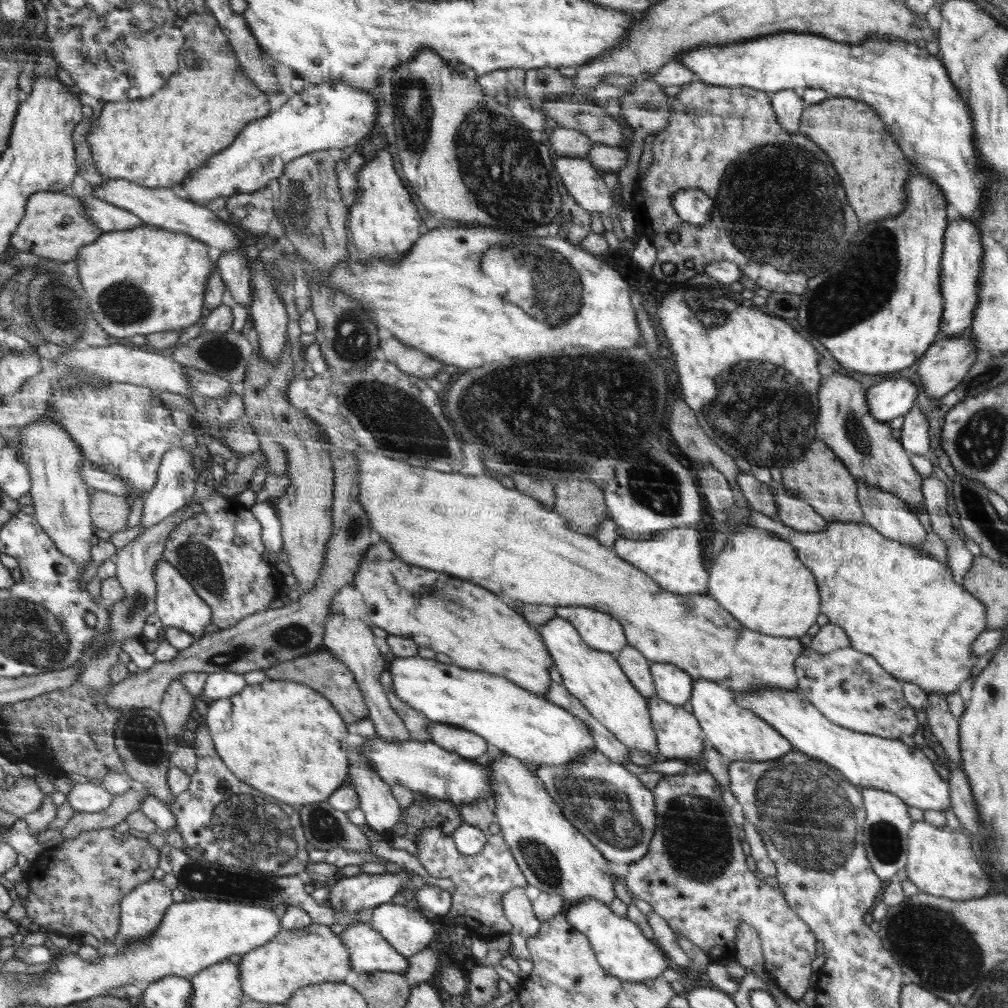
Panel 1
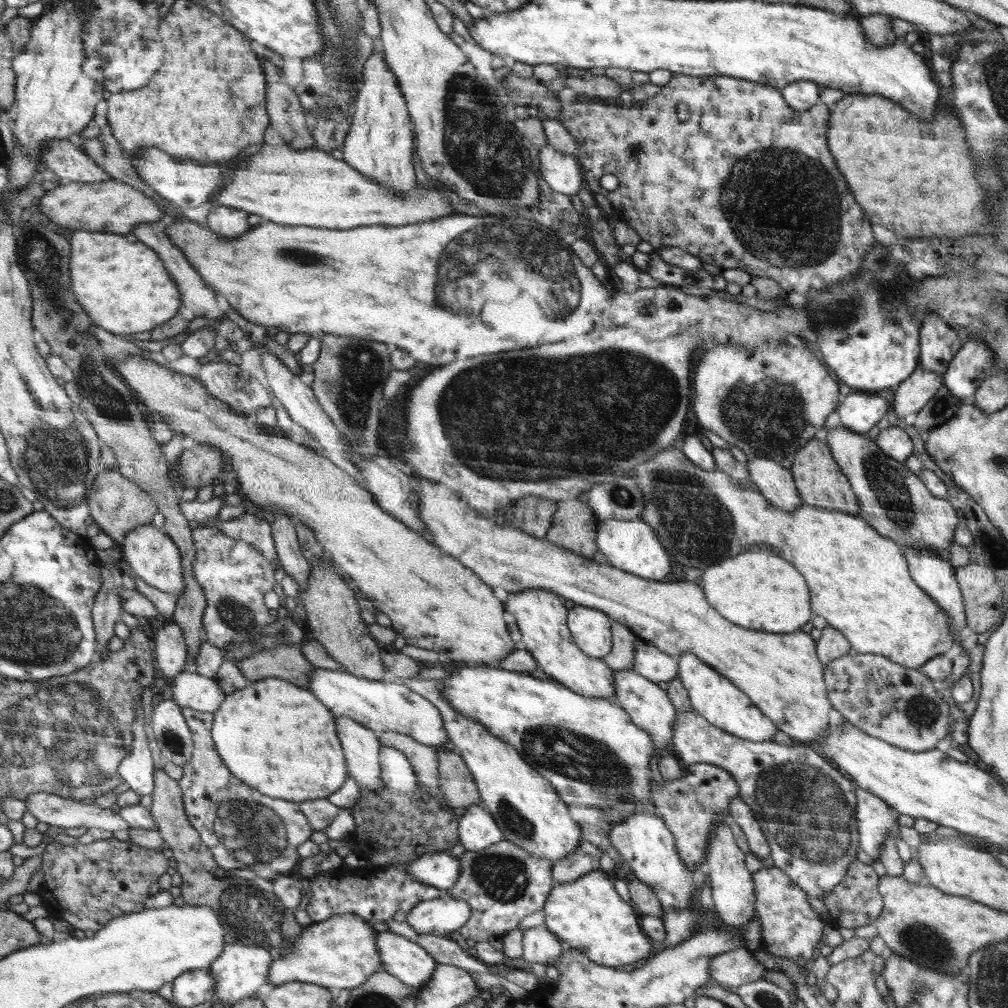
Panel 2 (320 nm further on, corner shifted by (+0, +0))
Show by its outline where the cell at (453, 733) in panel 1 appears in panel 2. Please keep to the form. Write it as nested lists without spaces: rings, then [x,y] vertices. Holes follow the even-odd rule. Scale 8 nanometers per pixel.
[[[316,669],[309,677],[309,691],[315,693],[335,717],[351,718],[377,734],[389,730],[411,736],[414,740],[436,749],[449,747],[443,715],[439,708],[427,697],[420,696],[420,693],[408,688],[407,684],[404,685],[400,681],[368,680],[344,671],[328,669]]]

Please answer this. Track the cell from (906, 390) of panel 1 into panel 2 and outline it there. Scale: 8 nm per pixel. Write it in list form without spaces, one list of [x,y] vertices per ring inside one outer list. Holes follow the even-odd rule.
[[[875,392],[850,394],[837,408],[840,424],[852,432],[868,432],[888,412],[888,403]]]

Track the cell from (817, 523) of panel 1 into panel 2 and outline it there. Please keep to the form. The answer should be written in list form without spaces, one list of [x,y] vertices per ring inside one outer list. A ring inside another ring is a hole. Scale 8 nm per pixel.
[[[761,455],[746,465],[749,479],[773,505],[788,512],[801,507],[795,480],[792,480],[790,470],[780,466],[779,460]]]

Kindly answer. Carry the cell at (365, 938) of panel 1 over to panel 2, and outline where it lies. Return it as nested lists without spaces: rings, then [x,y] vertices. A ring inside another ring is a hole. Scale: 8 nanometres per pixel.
[[[392,932],[377,934],[376,949],[381,956],[381,970],[417,989],[432,979],[438,966],[438,962],[422,945]]]

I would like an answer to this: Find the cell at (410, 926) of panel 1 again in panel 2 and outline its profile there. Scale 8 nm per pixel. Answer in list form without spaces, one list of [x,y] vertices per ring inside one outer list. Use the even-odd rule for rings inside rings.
[[[446,892],[438,896],[437,899],[425,900],[419,903],[412,911],[407,913],[407,923],[410,928],[418,934],[430,934],[436,936],[446,936],[447,933],[459,930],[471,915],[469,904],[462,899],[452,896]]]

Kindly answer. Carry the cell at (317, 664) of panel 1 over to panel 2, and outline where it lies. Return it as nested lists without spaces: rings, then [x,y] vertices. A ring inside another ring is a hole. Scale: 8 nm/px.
[[[285,644],[254,652],[251,657],[242,659],[236,664],[240,672],[242,672],[249,682],[262,679],[284,679],[305,689],[309,688],[309,674],[316,670],[315,666],[312,666],[312,664],[308,662],[308,659],[301,653],[299,646]]]

